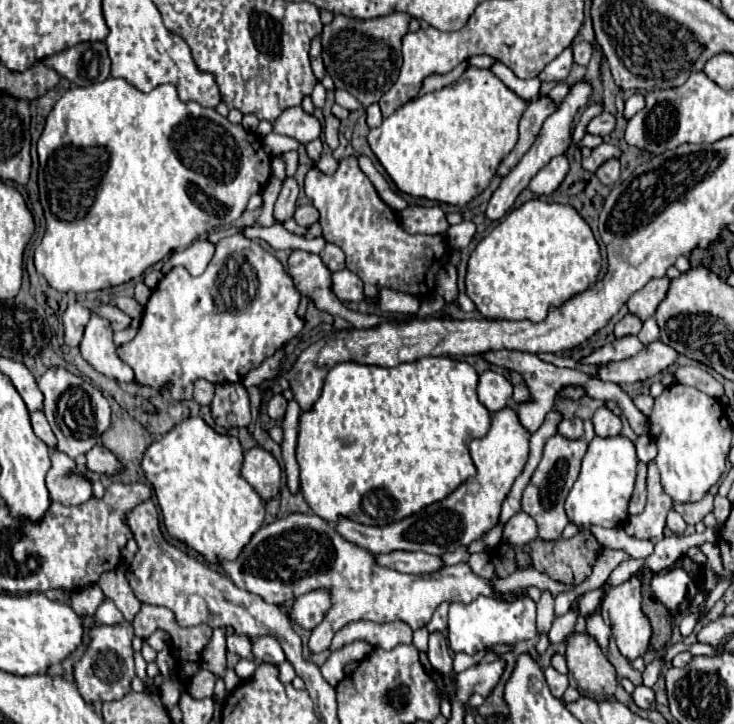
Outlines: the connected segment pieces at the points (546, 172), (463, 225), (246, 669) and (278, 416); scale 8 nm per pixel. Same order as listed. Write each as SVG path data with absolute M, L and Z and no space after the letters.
M556 156L542 170L538 170L538 174L530 180L528 188L534 194L552 194L560 186L560 182L564 180L566 174L568 174L566 156Z
M460 222L456 226L450 226L446 232L446 240L452 248L466 248L470 244L470 238L474 236L476 226L472 222Z
M240 660L234 670L236 670L238 678L240 678L242 682L246 682L246 680L250 680L250 678L254 676L256 668L258 668L258 662L256 662L256 660Z
M276 394L276 396L272 396L270 398L270 402L268 402L268 416L272 418L272 420L282 420L284 418L284 414L286 414L286 398L282 396L282 394Z

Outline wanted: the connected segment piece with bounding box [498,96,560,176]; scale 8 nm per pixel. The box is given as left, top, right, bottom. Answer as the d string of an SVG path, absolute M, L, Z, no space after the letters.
M550 96L538 98L538 100L528 104L528 108L526 108L526 112L522 114L522 120L520 120L520 140L514 146L514 150L508 154L508 158L500 164L500 168L498 168L500 176L506 176L520 162L520 158L530 150L536 136L540 134L540 128L544 124L544 120L552 112L556 112L556 108L560 108L560 104L554 102Z

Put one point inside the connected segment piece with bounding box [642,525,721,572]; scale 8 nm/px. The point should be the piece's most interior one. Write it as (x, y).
(668, 550)

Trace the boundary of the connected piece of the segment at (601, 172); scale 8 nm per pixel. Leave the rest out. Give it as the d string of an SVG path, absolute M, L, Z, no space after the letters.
M618 158L606 160L606 162L596 170L596 176L598 176L600 182L606 184L606 186L614 184L614 182L618 180L618 176L620 176L620 162L618 162Z

